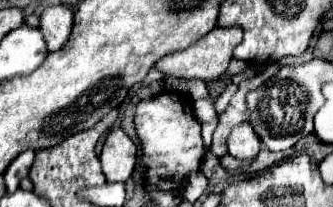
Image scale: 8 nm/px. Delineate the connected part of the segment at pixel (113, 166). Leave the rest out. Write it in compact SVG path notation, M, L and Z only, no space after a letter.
M113 129L101 151L101 167L109 183L125 183L135 169L135 143L121 129Z

